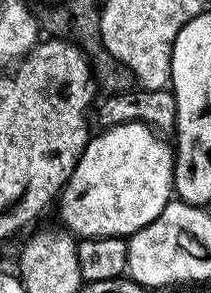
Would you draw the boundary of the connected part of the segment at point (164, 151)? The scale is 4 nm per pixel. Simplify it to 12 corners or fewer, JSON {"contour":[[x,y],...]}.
{"contour":[[95,132],[56,201],[75,238],[125,237],[172,199],[175,150]]}

